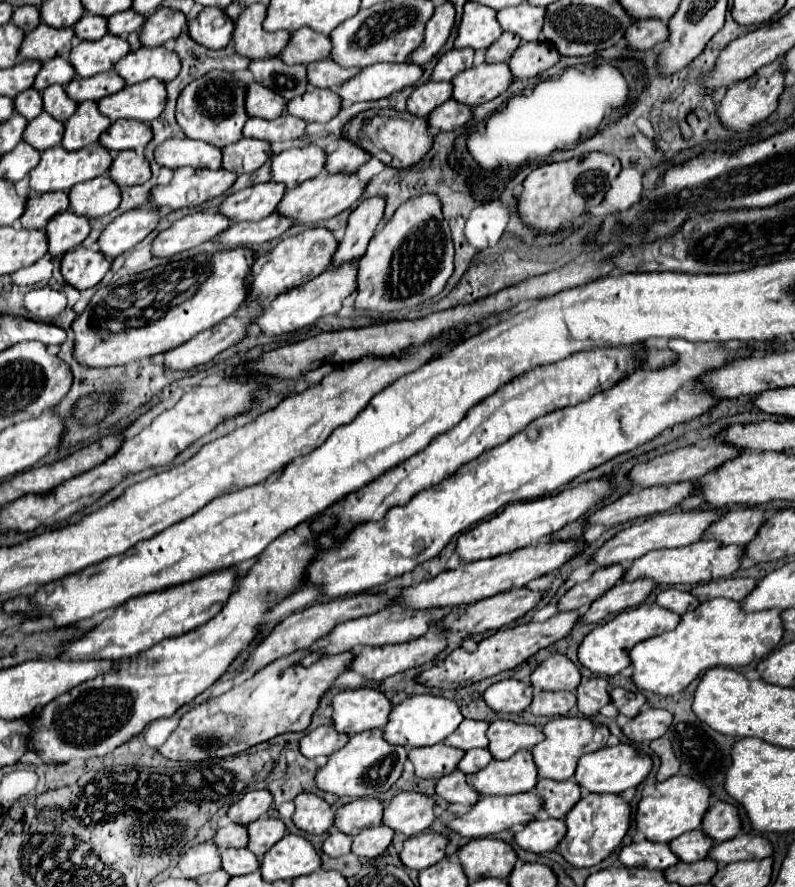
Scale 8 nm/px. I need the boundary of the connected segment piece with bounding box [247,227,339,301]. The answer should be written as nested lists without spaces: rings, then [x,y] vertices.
[[[313,227],[313,229],[307,229],[299,235],[283,239],[281,243],[275,245],[273,251],[261,255],[253,263],[251,275],[247,279],[249,281],[249,297],[247,299],[273,301],[283,291],[311,281],[313,277],[317,277],[319,273],[323,273],[325,269],[331,267],[333,253],[337,251],[337,245],[339,245],[339,241],[335,239],[333,231],[321,229],[321,227]]]

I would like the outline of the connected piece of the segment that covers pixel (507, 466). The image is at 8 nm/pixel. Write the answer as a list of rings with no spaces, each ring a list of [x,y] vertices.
[[[669,339],[669,349],[677,353],[677,361],[673,361],[673,365],[665,365],[665,369],[653,369],[649,373],[641,369],[641,373],[631,373],[629,377],[621,379],[615,387],[601,391],[575,407],[559,409],[557,413],[547,413],[545,417],[535,419],[525,431],[517,433],[503,445],[481,453],[479,459],[465,463],[461,469],[457,469],[457,473],[441,481],[437,487],[419,491],[403,507],[389,509],[381,521],[369,521],[365,525],[355,527],[341,541],[341,545],[333,545],[329,537],[321,537],[321,555],[309,565],[307,581],[323,585],[323,593],[331,599],[363,593],[371,587],[391,581],[393,577],[413,571],[415,565],[421,565],[423,561],[437,557],[455,535],[495,515],[503,505],[545,497],[551,491],[573,481],[577,475],[591,471],[601,463],[621,453],[627,453],[639,445],[645,445],[647,441],[659,437],[665,429],[709,413],[723,399],[709,395],[709,389],[701,389],[701,373],[709,373],[709,369],[719,369],[721,365],[727,365],[729,361],[737,361],[741,357],[737,357],[737,353],[729,353],[729,349],[725,349],[721,343],[707,341],[693,343],[685,339]]]

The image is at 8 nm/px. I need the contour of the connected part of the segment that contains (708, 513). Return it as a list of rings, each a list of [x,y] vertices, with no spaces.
[[[699,509],[699,511],[673,511],[673,513],[659,513],[653,515],[645,521],[633,523],[629,529],[619,531],[611,541],[607,541],[593,557],[595,565],[605,567],[605,565],[613,565],[613,563],[631,563],[633,559],[655,551],[655,549],[663,549],[663,547],[683,547],[695,541],[701,541],[709,529],[709,525],[717,523],[721,517],[725,515],[725,511],[719,509]]]

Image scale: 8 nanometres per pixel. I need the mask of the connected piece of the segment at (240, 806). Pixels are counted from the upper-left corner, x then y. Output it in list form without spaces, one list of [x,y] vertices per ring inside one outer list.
[[[259,789],[259,791],[249,791],[245,793],[245,797],[241,797],[237,803],[233,803],[227,811],[227,815],[241,825],[249,825],[253,821],[257,821],[261,815],[265,815],[271,809],[273,803],[273,795],[267,789]]]

